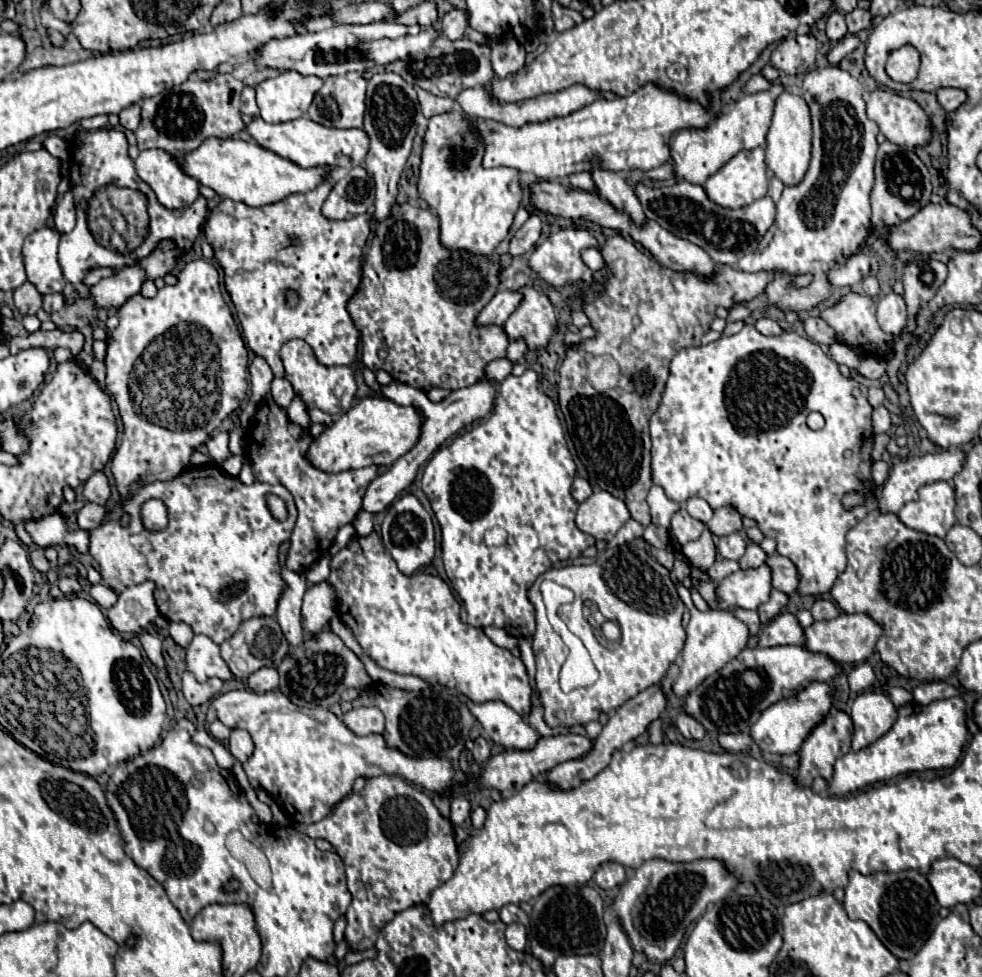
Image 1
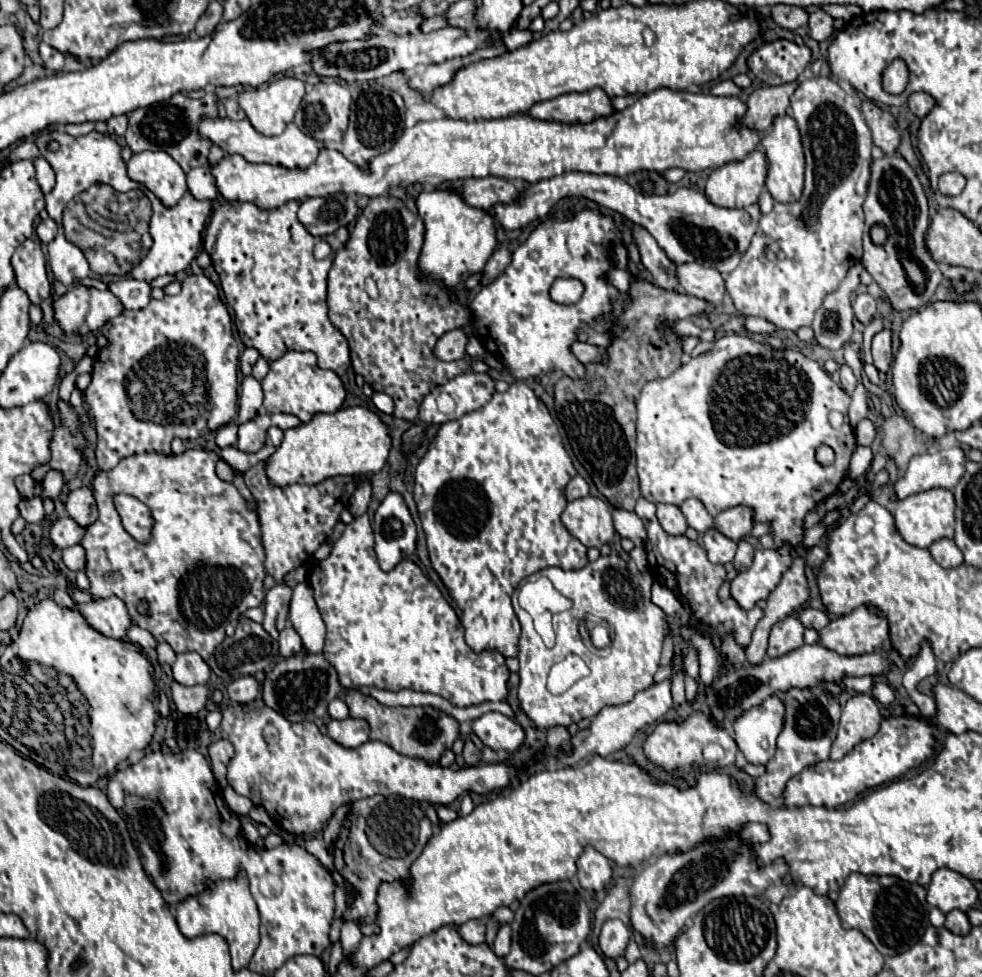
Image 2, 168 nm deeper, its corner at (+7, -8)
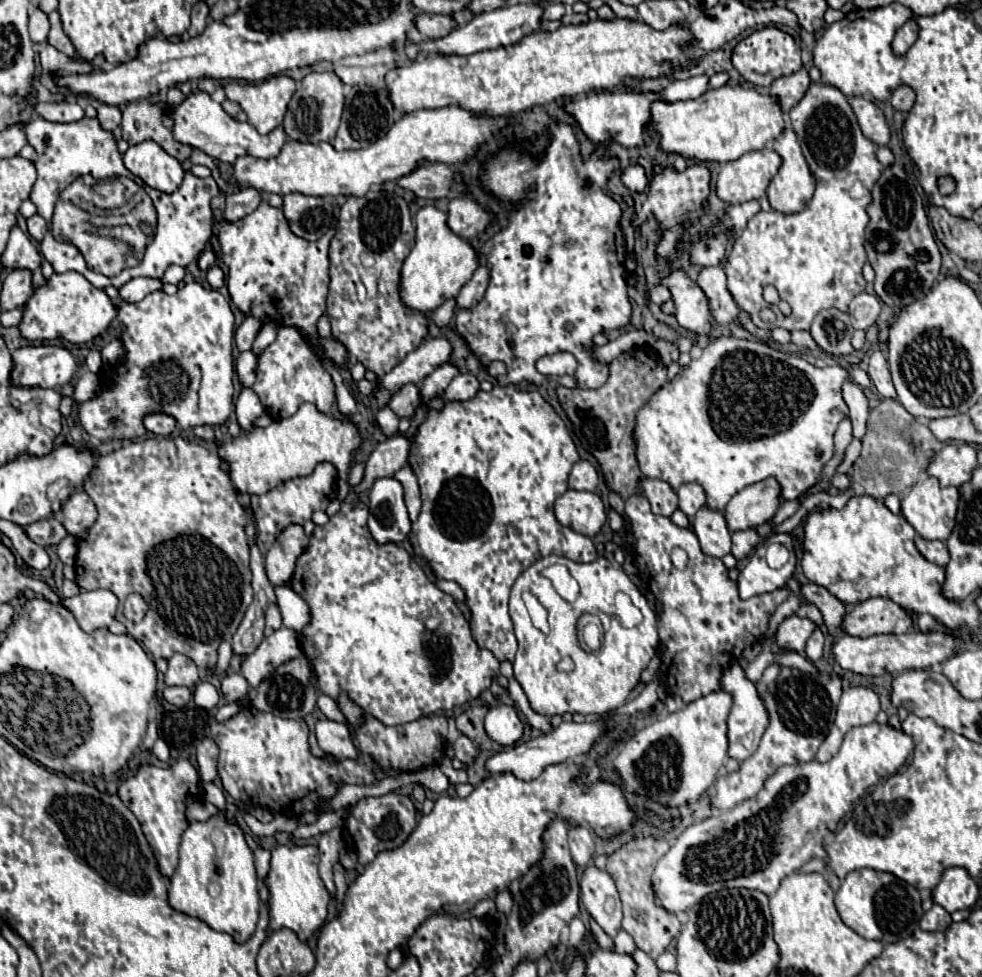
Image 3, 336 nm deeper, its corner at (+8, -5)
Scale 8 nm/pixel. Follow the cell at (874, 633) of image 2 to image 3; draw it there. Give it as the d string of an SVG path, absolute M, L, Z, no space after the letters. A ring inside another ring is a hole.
M866 599L858 603L844 619L844 631L854 637L880 633L906 633L912 627L912 615L890 599Z

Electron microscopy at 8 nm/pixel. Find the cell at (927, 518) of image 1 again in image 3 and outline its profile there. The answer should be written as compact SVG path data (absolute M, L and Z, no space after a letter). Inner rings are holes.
M928 477L922 483L916 483L902 499L902 515L906 521L918 531L924 539L938 539L946 541L952 533L952 527L956 523L956 509L958 509L958 489L956 487L940 487L940 481L936 477Z

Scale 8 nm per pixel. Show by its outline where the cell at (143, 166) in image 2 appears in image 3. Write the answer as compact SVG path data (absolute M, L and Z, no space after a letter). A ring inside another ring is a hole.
M142 141L140 145L128 147L124 153L124 165L146 185L164 193L176 191L184 177L184 169L178 159L170 157L154 141Z

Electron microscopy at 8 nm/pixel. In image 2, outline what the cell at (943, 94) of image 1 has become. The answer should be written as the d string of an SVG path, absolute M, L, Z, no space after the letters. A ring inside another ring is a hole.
M913 92L909 96L909 108L915 116L925 118L933 108L935 108L935 98L927 92Z

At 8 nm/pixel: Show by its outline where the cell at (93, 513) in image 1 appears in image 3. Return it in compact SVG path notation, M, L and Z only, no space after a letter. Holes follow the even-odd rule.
M42 519L36 521L32 525L24 527L24 533L38 545L42 547L50 547L50 545L58 545L68 533L64 529L64 525L56 519Z

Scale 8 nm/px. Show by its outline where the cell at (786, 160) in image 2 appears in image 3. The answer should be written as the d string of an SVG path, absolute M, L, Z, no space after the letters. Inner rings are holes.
M790 127L784 129L782 137L778 137L774 143L772 143L774 151L782 157L782 167L778 169L778 173L774 175L774 179L770 181L768 185L768 201L772 205L774 211L780 211L780 213L798 213L800 209L804 209L804 205L812 199L814 195L814 189L816 189L816 179L802 155L802 149L800 149L800 143L796 141L796 135Z

